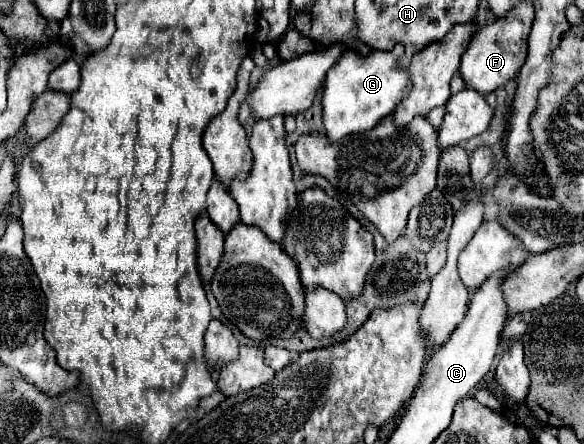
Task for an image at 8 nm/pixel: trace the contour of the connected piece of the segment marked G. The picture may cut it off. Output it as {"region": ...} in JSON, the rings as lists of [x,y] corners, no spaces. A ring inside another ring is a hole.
{"region":[[[401,47],[393,51],[373,51],[369,57],[361,57],[355,51],[343,51],[341,59],[327,71],[323,83],[323,125],[327,139],[339,141],[349,133],[363,133],[373,129],[383,117],[391,115],[395,107],[411,91],[411,81],[405,71],[395,71]]]}

